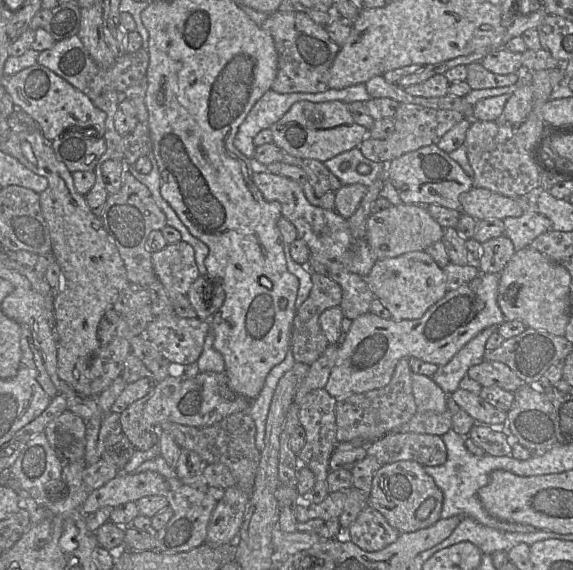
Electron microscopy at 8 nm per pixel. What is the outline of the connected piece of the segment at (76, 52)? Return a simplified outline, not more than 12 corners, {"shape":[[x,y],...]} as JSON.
{"shape":[[79,37],[56,41],[37,62],[92,101],[124,93],[139,123],[149,65],[141,48],[102,67]]}

